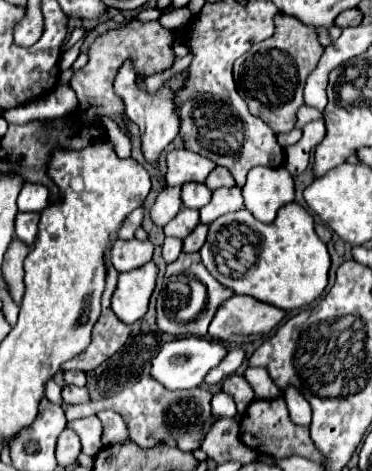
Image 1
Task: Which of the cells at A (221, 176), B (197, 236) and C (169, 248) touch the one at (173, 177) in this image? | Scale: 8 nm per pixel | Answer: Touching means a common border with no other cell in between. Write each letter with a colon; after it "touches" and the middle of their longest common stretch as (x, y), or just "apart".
A: touches (209, 173)
B: apart
C: apart

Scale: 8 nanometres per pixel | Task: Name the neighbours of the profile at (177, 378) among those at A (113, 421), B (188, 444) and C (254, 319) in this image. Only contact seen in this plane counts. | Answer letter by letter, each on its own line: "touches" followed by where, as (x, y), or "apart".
A: apart
B: touches (157, 382)
C: touches (218, 340)

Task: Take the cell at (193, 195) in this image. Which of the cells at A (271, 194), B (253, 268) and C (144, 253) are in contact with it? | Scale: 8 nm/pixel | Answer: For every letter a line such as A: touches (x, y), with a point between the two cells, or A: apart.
A: apart
B: apart
C: apart

